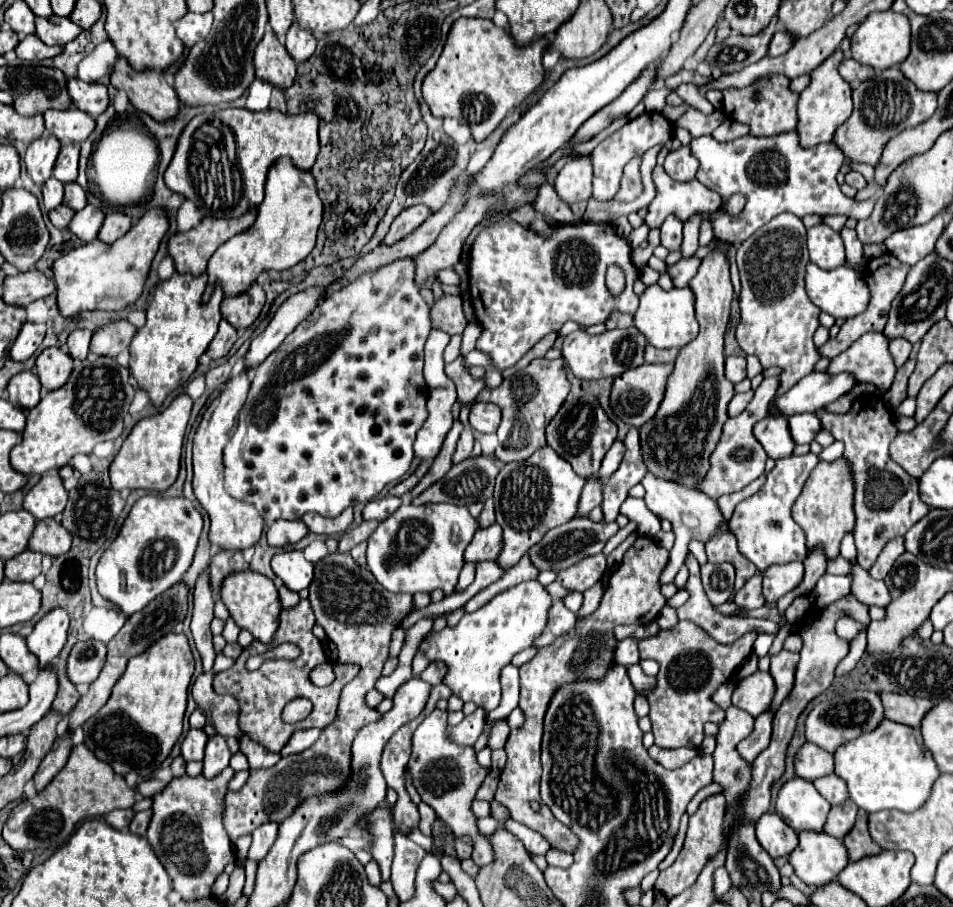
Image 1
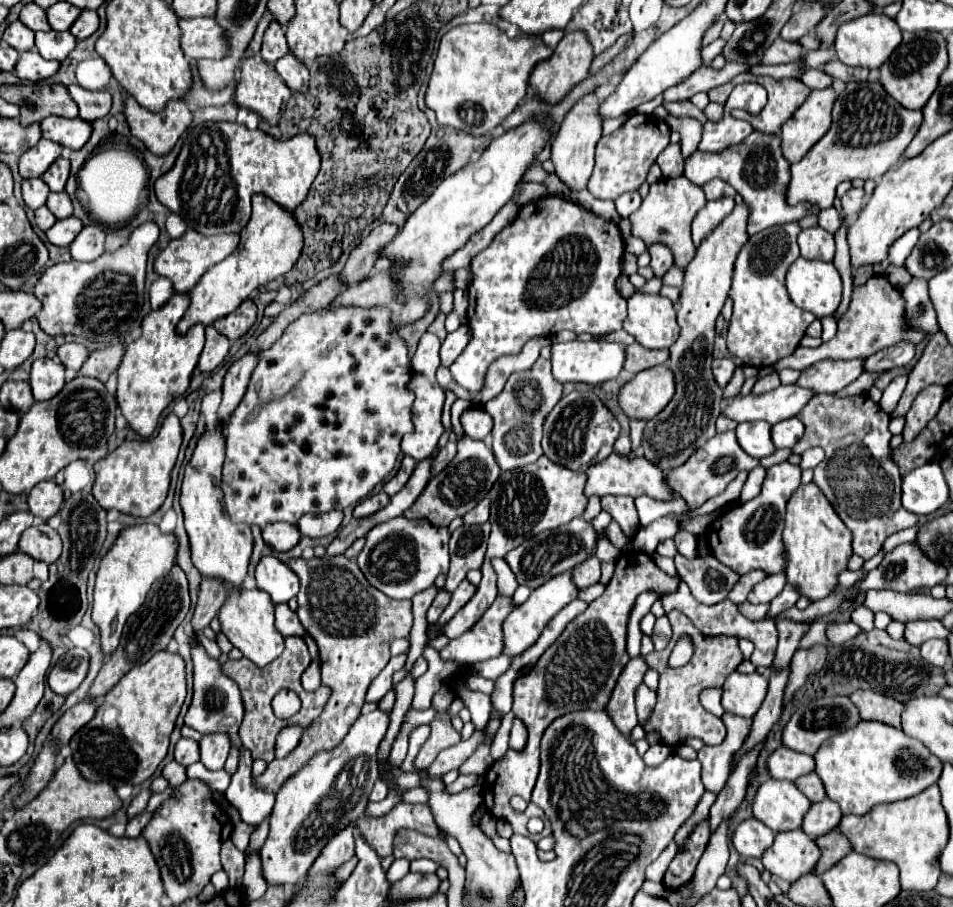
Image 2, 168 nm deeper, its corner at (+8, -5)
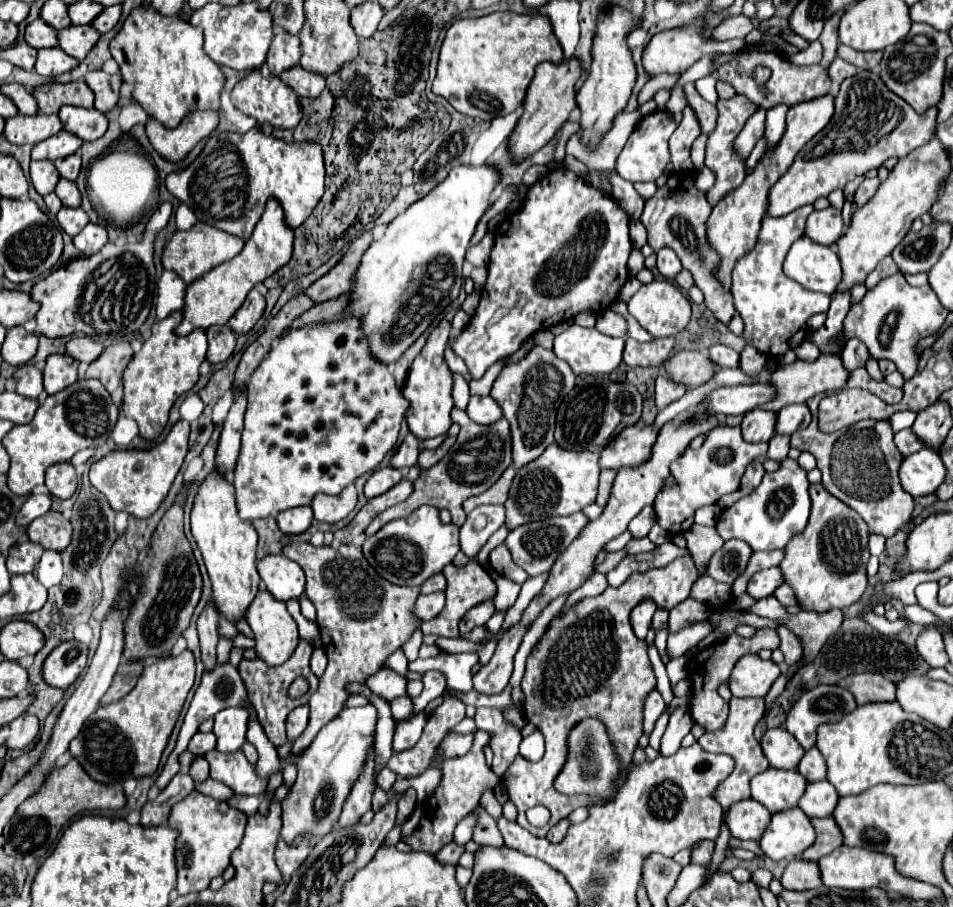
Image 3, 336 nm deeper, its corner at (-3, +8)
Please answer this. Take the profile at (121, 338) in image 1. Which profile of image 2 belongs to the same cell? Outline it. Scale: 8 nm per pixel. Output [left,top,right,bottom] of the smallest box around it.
[80,345,124,383]

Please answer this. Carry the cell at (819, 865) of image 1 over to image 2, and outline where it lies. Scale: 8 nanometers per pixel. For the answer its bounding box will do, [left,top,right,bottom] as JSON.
[760,829,820,883]

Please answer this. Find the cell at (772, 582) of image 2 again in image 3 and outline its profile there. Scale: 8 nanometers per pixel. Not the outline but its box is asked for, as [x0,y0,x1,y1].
[747,566,783,600]

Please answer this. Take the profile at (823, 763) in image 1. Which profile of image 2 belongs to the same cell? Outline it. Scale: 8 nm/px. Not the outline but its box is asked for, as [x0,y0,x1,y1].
[766,747,814,781]

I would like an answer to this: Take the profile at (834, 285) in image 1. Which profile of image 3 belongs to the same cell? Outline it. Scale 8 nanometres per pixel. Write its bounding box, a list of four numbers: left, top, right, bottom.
[783,236,841,296]

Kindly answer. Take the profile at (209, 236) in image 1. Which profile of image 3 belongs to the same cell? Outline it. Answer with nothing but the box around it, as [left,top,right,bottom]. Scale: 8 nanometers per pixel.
[163,222,243,284]

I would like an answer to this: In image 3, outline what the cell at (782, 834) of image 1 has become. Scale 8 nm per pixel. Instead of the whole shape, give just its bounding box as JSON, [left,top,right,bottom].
[725,798,771,840]

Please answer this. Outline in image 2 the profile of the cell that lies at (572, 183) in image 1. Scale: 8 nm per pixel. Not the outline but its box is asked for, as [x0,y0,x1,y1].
[552,93,602,189]

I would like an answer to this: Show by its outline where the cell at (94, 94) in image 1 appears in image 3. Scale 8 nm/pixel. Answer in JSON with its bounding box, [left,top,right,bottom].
[85,70,121,112]

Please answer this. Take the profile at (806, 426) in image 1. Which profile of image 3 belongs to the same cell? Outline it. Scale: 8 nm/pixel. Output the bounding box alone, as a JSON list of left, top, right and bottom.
[777,404,811,434]

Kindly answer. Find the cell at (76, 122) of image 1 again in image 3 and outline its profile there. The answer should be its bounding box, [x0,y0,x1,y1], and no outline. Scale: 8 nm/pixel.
[59,106,107,140]

